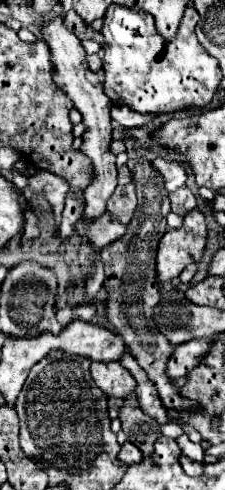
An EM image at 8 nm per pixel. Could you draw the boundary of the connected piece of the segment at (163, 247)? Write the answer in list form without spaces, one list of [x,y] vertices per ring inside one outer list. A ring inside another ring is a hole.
[[[191,209],[183,217],[179,229],[167,229],[157,247],[159,283],[175,279],[185,265],[197,263],[203,255],[207,239],[205,217],[199,209]]]

